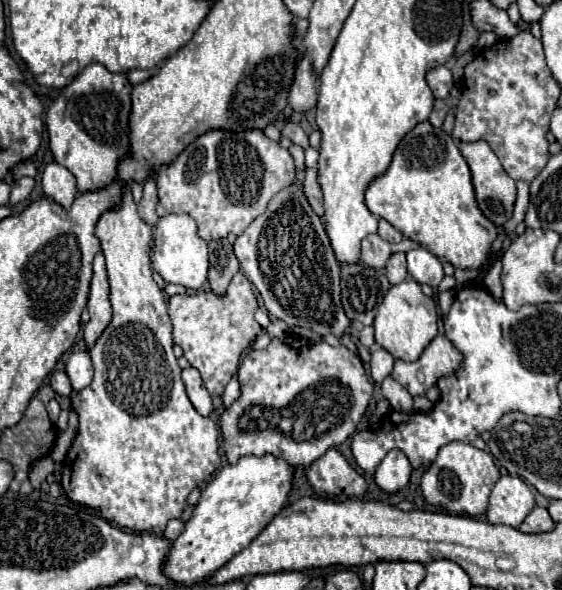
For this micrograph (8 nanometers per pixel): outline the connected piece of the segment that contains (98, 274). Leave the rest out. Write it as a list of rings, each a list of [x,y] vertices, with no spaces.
[[[97,252],[95,262],[93,262],[93,278],[91,278],[91,292],[89,292],[87,310],[91,314],[91,322],[85,326],[85,342],[87,342],[87,348],[91,348],[111,320],[109,282],[107,282],[103,252]]]

